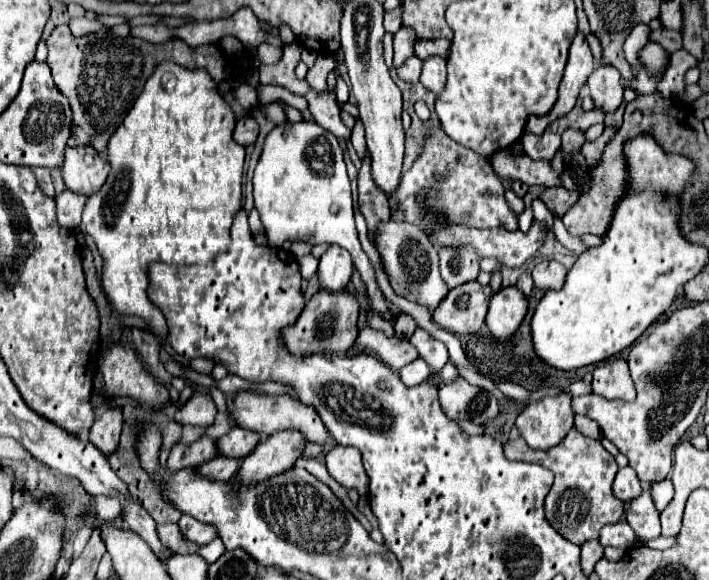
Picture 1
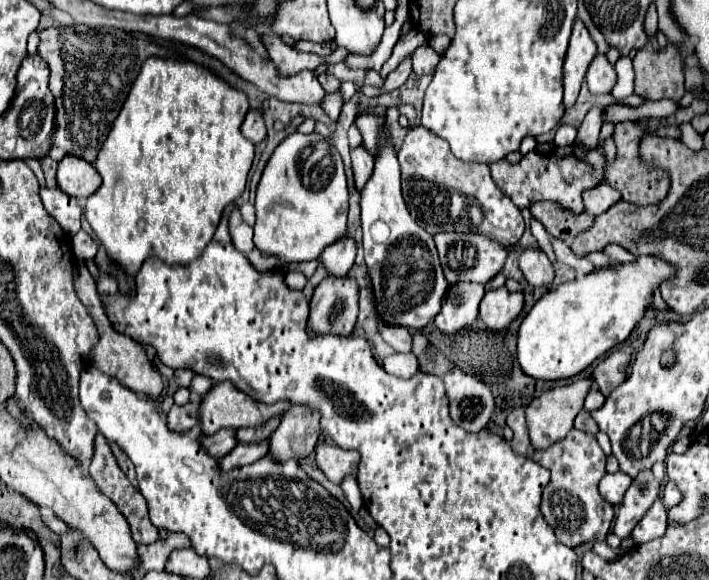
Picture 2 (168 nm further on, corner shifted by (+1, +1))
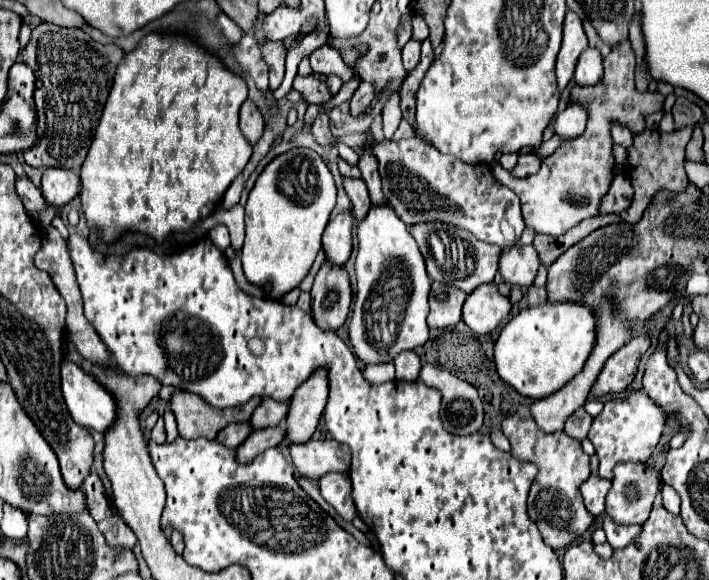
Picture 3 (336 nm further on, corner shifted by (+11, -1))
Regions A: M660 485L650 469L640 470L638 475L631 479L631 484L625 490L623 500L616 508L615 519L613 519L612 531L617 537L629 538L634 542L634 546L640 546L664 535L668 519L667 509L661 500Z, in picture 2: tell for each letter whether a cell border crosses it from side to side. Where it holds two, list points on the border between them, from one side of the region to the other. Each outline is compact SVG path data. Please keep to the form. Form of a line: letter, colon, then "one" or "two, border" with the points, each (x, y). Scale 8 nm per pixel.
A: two, border (660, 497), (650, 506), (631, 530), (629, 537)

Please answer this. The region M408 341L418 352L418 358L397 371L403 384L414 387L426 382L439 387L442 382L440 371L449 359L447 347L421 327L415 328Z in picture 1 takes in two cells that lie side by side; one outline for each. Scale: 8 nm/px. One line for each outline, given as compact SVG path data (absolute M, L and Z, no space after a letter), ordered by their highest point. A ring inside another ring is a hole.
M421 327L415 328L408 341L410 341L412 347L415 347L418 357L421 357L428 367L432 369L432 373L428 375L426 383L439 387L442 382L440 371L442 371L443 366L448 363L449 359L447 347L442 341L434 339L428 331Z
M418 357L397 372L404 385L414 387L414 385L426 382L428 375L432 373L432 369L428 367L421 357Z

